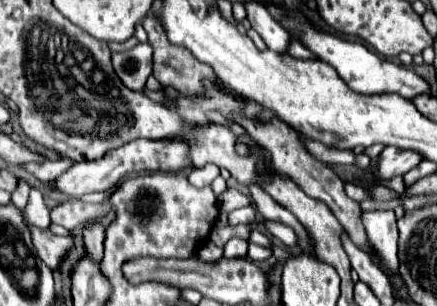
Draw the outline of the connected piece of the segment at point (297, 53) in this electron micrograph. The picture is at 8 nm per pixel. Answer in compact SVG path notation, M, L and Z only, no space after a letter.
M291 39L291 43L288 49L288 53L293 57L299 59L312 59L316 60L318 57L311 51L303 47L297 40Z

